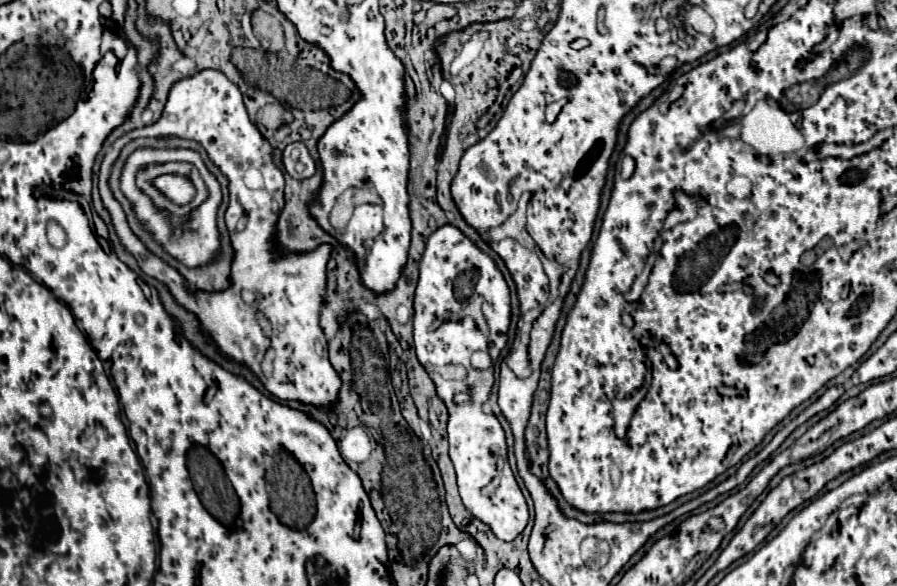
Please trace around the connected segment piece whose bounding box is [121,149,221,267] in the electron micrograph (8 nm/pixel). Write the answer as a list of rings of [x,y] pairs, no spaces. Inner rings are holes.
[[[137,149],[125,163],[123,167],[123,175],[121,175],[121,191],[127,195],[127,199],[133,203],[135,207],[135,213],[137,217],[143,221],[143,225],[155,235],[155,239],[163,245],[163,249],[167,253],[171,253],[173,257],[177,257],[181,263],[185,263],[187,267],[199,267],[199,265],[205,265],[213,259],[213,255],[217,253],[219,249],[219,231],[217,231],[217,223],[215,223],[215,215],[217,215],[217,207],[221,203],[221,189],[219,189],[219,183],[217,179],[205,169],[201,157],[197,151],[193,149],[175,149],[175,151],[167,151],[167,149]],[[167,161],[185,161],[185,163],[193,163],[197,165],[197,171],[201,173],[203,181],[205,181],[205,187],[209,191],[209,197],[197,207],[191,211],[191,219],[185,221],[181,225],[181,229],[177,231],[177,227],[173,225],[171,221],[171,213],[165,211],[165,209],[159,209],[153,205],[153,201],[135,185],[135,177],[141,169],[149,167],[149,165],[163,165]]]

